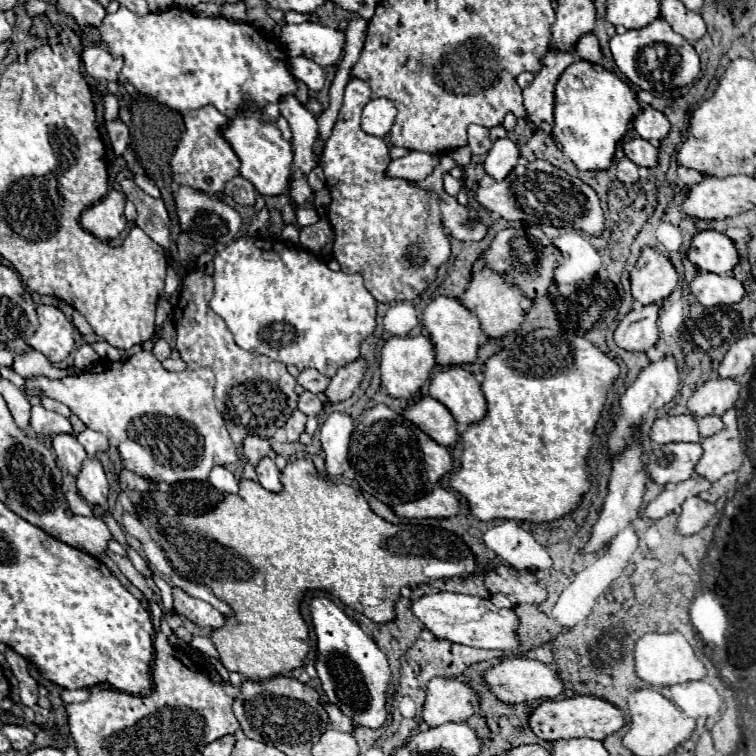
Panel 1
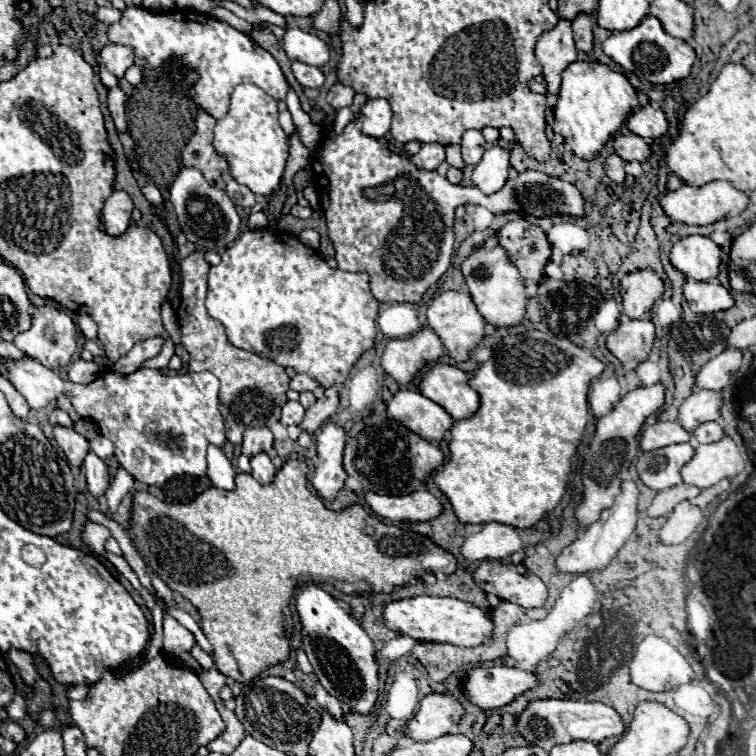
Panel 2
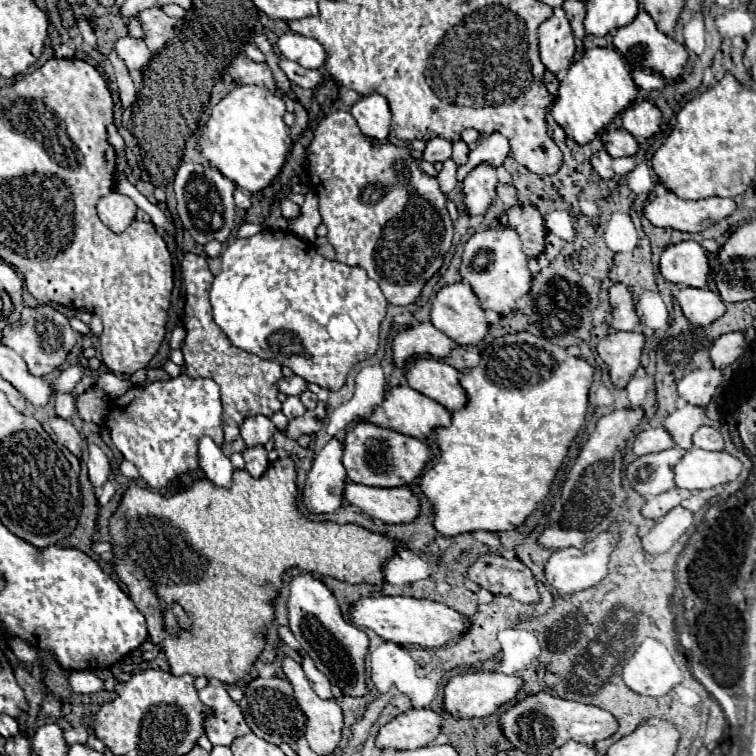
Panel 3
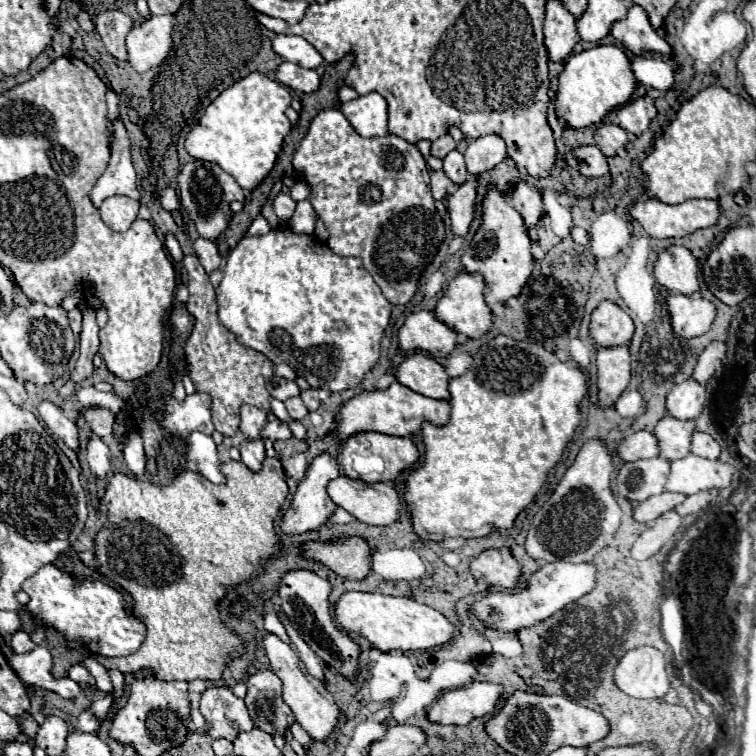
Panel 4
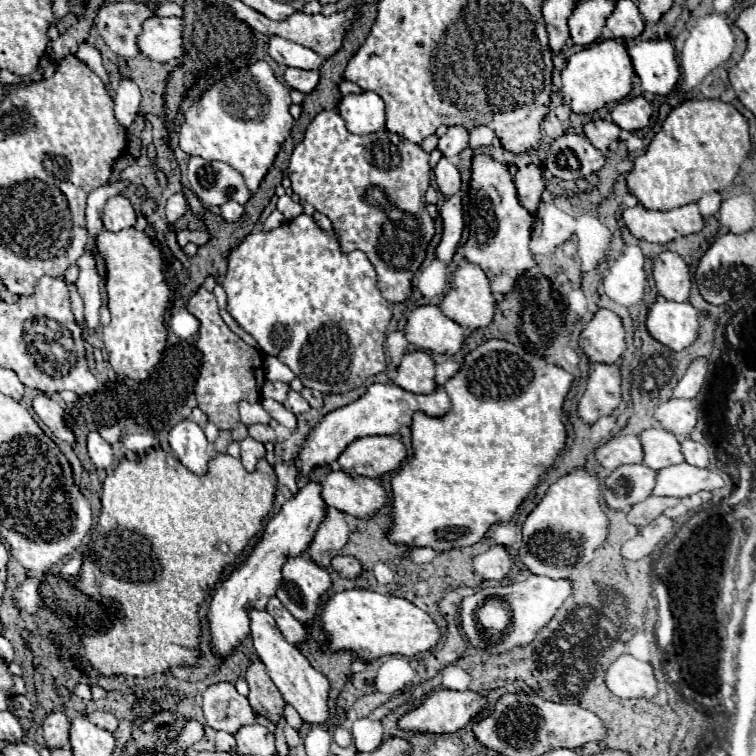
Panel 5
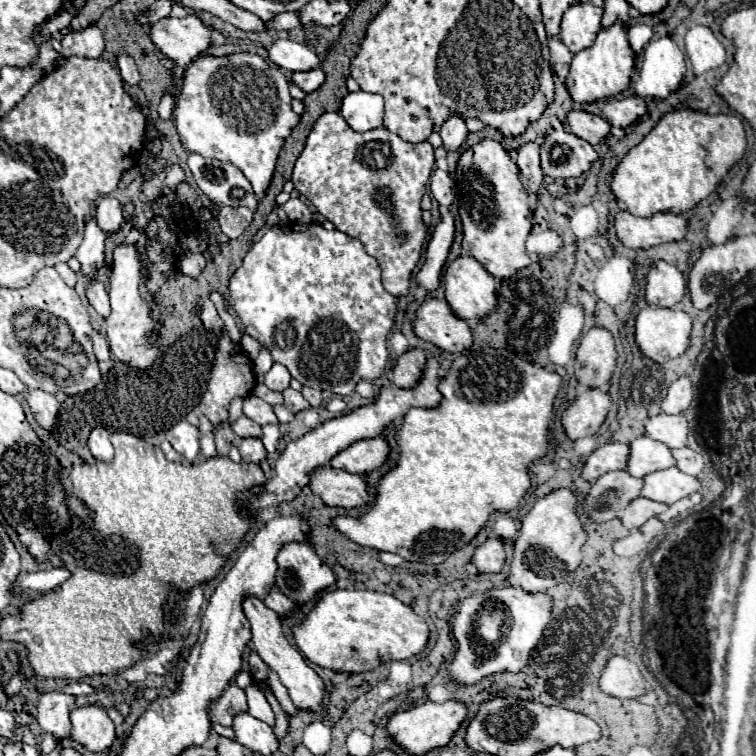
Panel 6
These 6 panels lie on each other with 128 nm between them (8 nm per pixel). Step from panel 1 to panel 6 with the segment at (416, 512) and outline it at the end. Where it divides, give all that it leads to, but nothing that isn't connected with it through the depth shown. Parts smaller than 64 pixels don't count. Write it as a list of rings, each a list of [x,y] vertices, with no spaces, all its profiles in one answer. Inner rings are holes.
[[[322,466],[310,472],[308,486],[316,496],[322,498],[326,506],[358,508],[364,506],[370,498],[366,490],[366,480],[362,476],[330,466]]]

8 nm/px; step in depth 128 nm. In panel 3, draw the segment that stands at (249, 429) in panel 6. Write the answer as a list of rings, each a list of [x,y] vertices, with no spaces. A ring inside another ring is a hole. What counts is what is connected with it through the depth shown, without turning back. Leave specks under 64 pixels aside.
[[[318,402],[318,406],[314,410],[306,410],[304,416],[288,420],[288,426],[286,426],[284,434],[288,438],[292,438],[292,440],[296,440],[302,434],[310,434],[312,436],[312,434],[316,434],[316,432],[322,430],[324,418],[326,418],[326,404]]]

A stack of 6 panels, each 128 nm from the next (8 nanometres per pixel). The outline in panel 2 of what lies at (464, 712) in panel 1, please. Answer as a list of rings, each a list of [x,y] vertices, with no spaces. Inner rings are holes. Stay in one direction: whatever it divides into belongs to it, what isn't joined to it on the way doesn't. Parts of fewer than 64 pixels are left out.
[[[428,694],[420,700],[420,706],[406,722],[402,732],[414,742],[430,742],[446,734],[450,726],[458,724],[462,716],[462,706],[456,698],[446,694]]]

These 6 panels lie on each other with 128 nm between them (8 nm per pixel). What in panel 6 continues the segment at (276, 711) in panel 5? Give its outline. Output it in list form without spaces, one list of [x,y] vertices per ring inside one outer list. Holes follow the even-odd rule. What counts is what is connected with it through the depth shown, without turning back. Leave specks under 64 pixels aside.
[[[250,652],[250,656],[248,656],[248,662],[250,662],[250,674],[252,674],[252,678],[254,678],[254,682],[256,684],[260,684],[260,682],[266,682],[266,678],[268,678],[268,666],[260,660],[260,656],[258,656],[258,652]]]

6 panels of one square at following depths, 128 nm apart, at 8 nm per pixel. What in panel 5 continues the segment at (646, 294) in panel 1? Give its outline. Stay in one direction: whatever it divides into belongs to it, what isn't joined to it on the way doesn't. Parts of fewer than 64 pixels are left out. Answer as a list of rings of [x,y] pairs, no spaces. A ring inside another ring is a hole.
[[[598,310],[584,326],[578,342],[590,362],[616,364],[626,350],[622,320],[610,310]]]

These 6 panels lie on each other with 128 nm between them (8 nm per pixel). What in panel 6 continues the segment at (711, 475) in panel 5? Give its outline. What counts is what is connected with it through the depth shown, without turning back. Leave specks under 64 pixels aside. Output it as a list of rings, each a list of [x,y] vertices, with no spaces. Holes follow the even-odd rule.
[[[676,466],[660,470],[660,472],[652,472],[644,476],[642,480],[644,480],[644,486],[640,496],[650,498],[654,502],[662,502],[662,504],[674,504],[676,500],[700,488],[696,478],[680,472]]]

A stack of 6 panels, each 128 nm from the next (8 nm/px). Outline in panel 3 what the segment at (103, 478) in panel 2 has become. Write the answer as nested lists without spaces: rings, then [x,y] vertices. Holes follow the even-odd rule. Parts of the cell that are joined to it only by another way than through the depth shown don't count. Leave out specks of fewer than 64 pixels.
[[[90,444],[88,452],[90,452],[90,456],[88,456],[88,476],[90,476],[90,482],[96,488],[102,488],[102,484],[108,480],[108,474],[110,474],[110,460],[104,454],[104,450],[98,448],[96,444]]]

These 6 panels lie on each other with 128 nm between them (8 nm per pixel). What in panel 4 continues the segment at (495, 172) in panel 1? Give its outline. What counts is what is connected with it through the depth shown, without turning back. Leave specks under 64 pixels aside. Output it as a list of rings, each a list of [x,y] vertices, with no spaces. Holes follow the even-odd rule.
[[[470,178],[454,194],[448,196],[448,214],[450,214],[450,230],[454,236],[466,236],[468,226],[474,218],[476,204],[476,180]]]

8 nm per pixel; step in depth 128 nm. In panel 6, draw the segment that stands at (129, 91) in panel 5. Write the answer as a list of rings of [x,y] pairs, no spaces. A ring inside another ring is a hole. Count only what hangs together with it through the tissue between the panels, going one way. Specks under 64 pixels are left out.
[[[120,52],[120,54],[118,54],[118,70],[120,70],[122,80],[124,80],[128,86],[136,86],[136,84],[140,82],[140,74],[138,74],[136,62],[134,62],[134,58],[132,58],[128,52]]]

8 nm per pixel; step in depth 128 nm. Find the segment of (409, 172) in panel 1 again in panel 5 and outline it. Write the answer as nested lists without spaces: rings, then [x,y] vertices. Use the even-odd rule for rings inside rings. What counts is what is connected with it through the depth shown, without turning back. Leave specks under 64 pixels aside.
[[[450,126],[448,132],[440,138],[438,150],[444,156],[458,156],[464,148],[468,148],[468,130],[464,126]]]

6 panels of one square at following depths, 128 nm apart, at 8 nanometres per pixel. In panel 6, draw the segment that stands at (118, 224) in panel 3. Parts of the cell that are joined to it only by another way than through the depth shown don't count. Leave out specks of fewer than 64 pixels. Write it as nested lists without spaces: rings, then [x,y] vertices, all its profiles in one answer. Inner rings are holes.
[[[100,198],[96,204],[96,222],[104,232],[116,232],[122,228],[122,204],[116,198]]]

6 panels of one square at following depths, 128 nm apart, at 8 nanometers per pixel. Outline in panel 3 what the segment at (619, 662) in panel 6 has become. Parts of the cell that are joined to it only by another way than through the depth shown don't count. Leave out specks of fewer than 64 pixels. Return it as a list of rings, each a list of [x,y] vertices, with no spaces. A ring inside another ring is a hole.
[[[648,638],[622,668],[624,684],[642,696],[664,696],[682,682],[674,658],[658,640]]]

